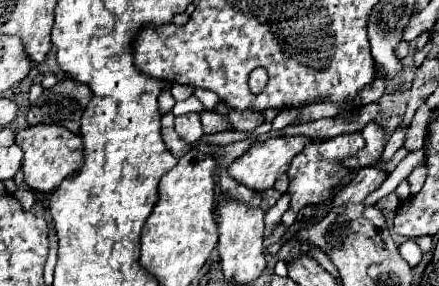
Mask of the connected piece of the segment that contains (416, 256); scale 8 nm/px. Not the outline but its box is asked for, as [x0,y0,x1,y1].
[399,240,423,266]

